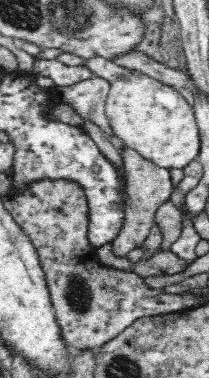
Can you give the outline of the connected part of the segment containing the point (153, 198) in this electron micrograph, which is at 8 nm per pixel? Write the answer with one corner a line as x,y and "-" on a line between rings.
122,144
120,151
123,160
123,179
125,181
125,211
124,224
118,232
118,236
113,240
114,254
119,256
127,256
130,250
134,250
136,246
140,246
148,238
150,229
156,224
154,217
156,211
162,204
170,199
172,194
172,180
168,169
160,168
138,152
134,152
132,148

